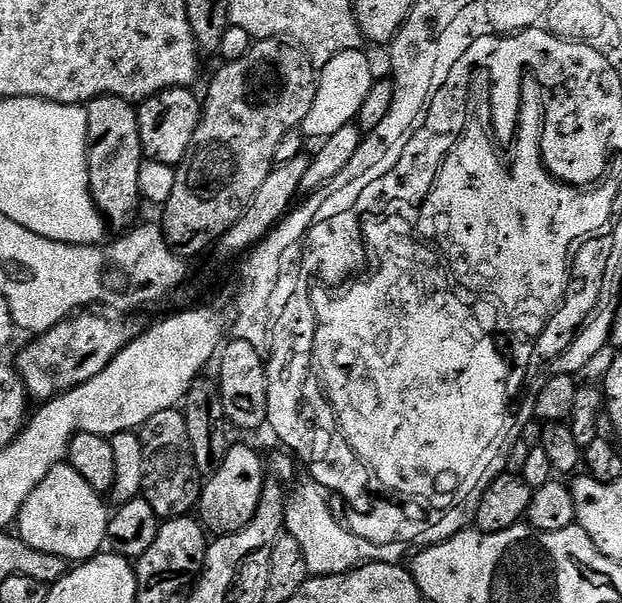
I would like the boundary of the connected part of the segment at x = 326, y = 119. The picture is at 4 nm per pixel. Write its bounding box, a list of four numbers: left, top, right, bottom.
[299,49,374,140]

